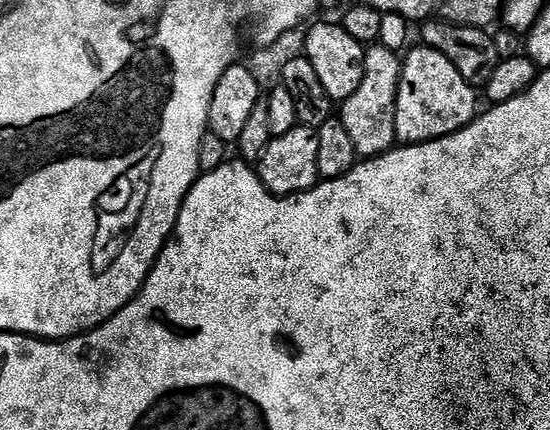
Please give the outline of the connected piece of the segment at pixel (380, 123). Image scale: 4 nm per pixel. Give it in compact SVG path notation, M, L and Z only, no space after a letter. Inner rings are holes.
M382 45L368 46L366 52L365 77L361 77L361 85L357 85L357 93L353 93L353 97L342 100L341 118L359 156L374 157L384 155L397 143L395 106L397 105L397 89L403 72L403 59L400 52L391 51Z

